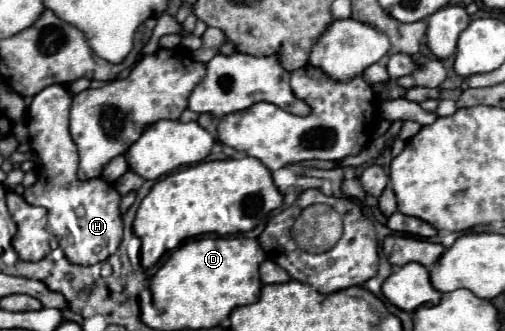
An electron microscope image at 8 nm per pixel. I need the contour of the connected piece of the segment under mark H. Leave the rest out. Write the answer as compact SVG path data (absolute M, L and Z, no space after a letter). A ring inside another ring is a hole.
M50 85L42 89L38 95L34 95L32 105L28 107L28 131L30 131L30 143L34 153L40 157L42 165L38 167L38 181L24 191L24 199L32 205L40 205L48 211L48 231L58 239L66 259L74 265L94 265L110 257L118 249L120 237L122 237L122 217L120 217L120 201L122 195L104 179L78 179L78 151L68 131L68 111L70 111L72 97L64 89L64 85Z

